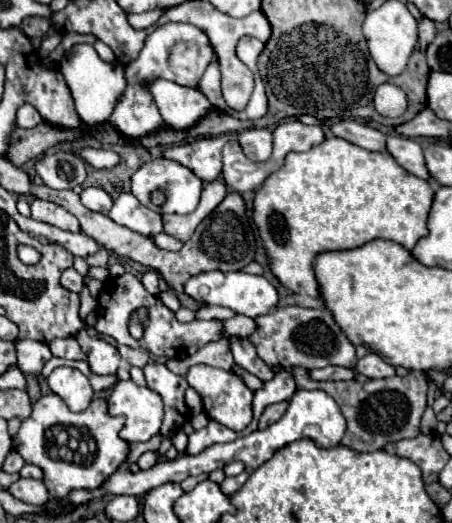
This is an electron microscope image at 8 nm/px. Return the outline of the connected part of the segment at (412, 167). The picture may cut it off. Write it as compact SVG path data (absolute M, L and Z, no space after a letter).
M388 136L386 148L406 172L410 172L422 180L430 180L430 172L424 164L424 154L422 154L422 148L418 142L414 142L412 138Z

